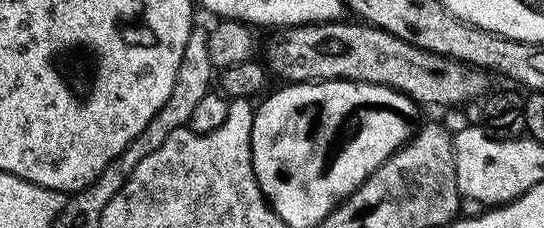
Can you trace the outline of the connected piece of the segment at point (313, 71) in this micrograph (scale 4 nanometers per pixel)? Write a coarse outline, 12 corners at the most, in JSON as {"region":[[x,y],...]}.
{"region":[[348,20],[273,32],[284,83],[357,81],[464,105],[489,74]]}

